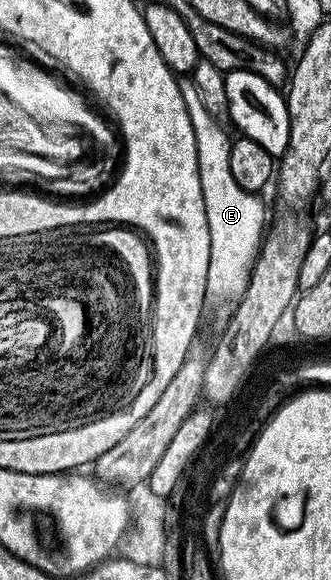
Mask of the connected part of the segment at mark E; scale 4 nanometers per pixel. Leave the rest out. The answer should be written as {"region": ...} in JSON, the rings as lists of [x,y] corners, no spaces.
{"region":[[[190,79],[179,80],[180,95],[184,95],[184,107],[188,107],[188,119],[192,119],[192,135],[196,135],[196,163],[200,171],[200,191],[204,191],[204,207],[208,215],[210,232],[210,262],[206,296],[218,301],[237,302],[248,287],[250,271],[258,260],[264,234],[268,229],[266,205],[257,193],[244,191],[236,179],[232,179],[232,167],[228,167],[228,151],[232,140],[226,134],[223,122],[214,118],[204,107],[203,100]]]}

